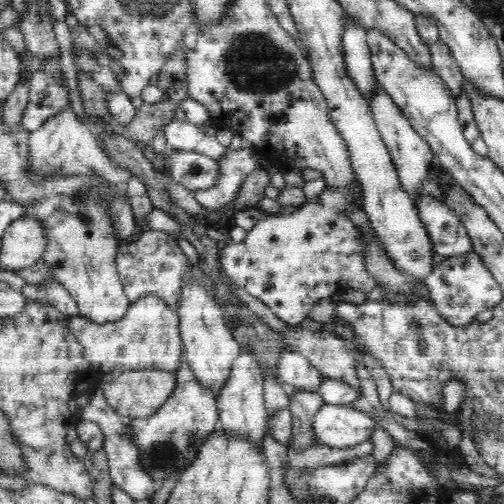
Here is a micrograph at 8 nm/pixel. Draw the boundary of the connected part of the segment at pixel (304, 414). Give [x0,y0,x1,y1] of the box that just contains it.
[287,389,325,449]

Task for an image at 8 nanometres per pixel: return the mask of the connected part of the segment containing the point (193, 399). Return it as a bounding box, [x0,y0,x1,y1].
[126,352,219,485]

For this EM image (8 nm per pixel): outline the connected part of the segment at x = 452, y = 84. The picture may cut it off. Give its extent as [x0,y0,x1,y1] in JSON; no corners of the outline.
[430,41,464,100]

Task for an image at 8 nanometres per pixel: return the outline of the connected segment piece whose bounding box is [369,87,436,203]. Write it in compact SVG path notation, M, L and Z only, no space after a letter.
M382 87L374 92L369 106L376 126L380 131L380 136L387 146L392 161L395 164L396 171L399 172L400 183L402 183L404 191L412 195L412 199L417 203L417 200L420 198L419 190L422 181L432 170L432 166L436 162L436 157L428 142L413 129L408 117L392 101L391 96Z

